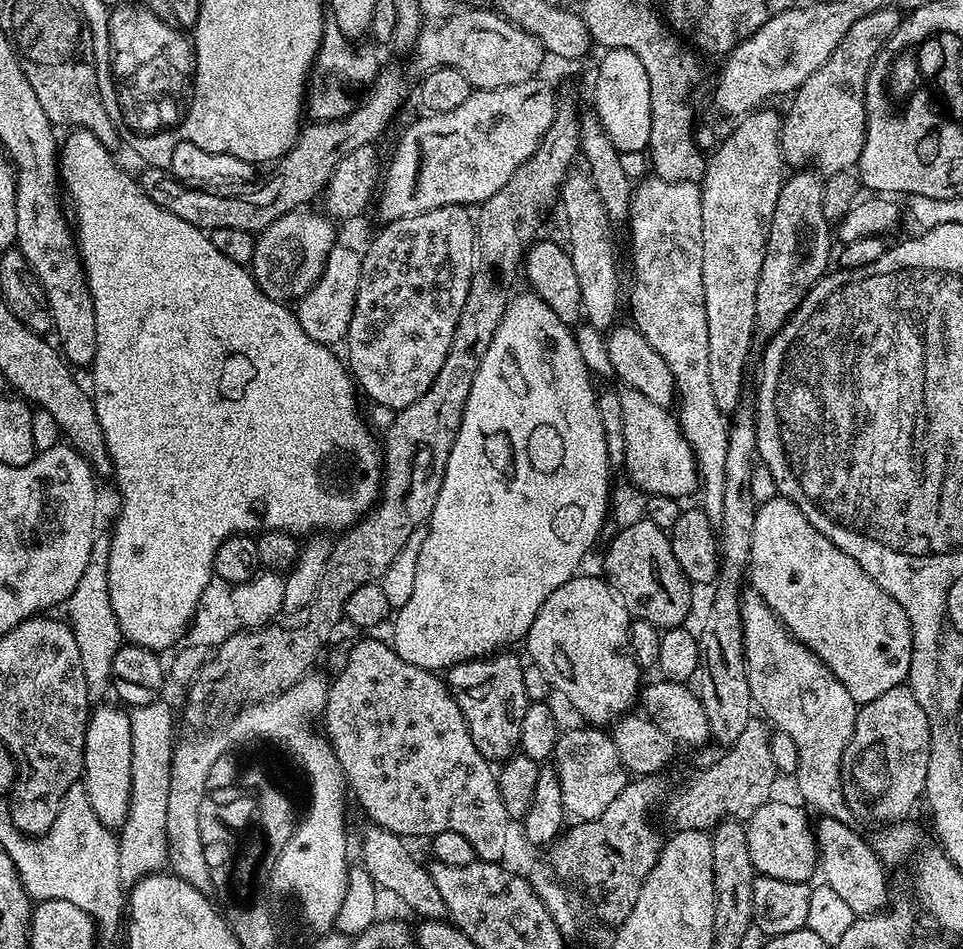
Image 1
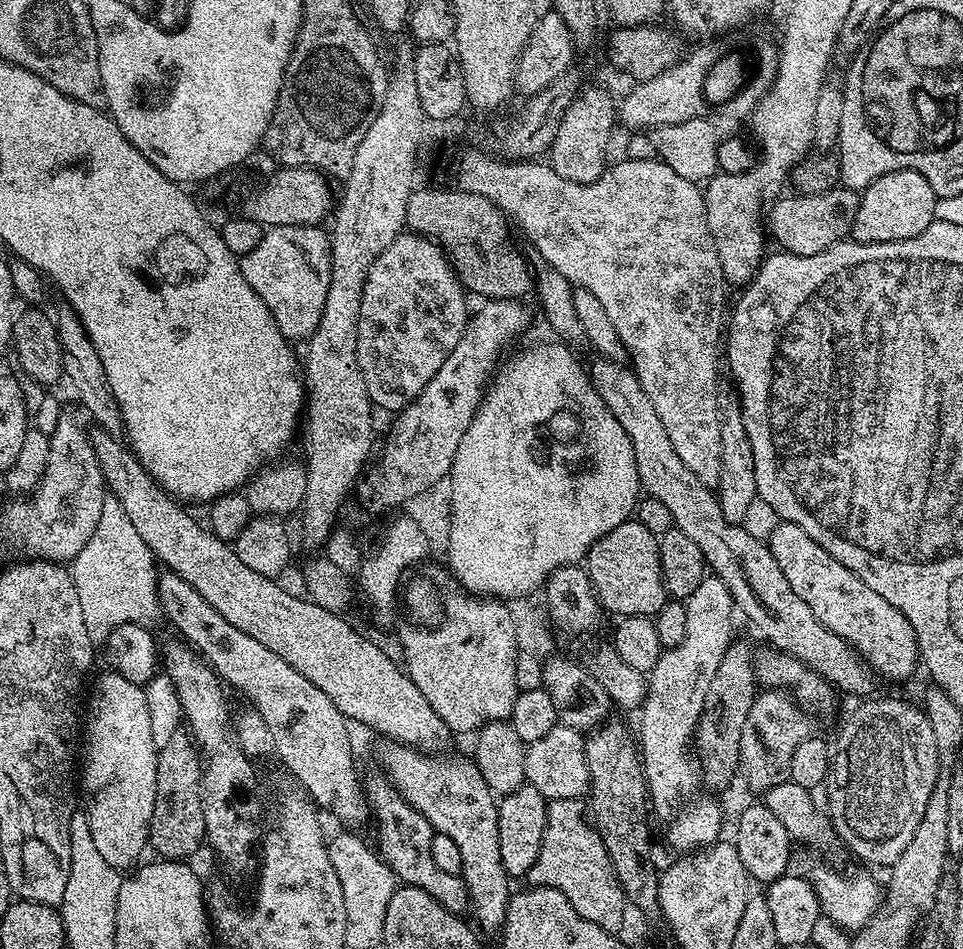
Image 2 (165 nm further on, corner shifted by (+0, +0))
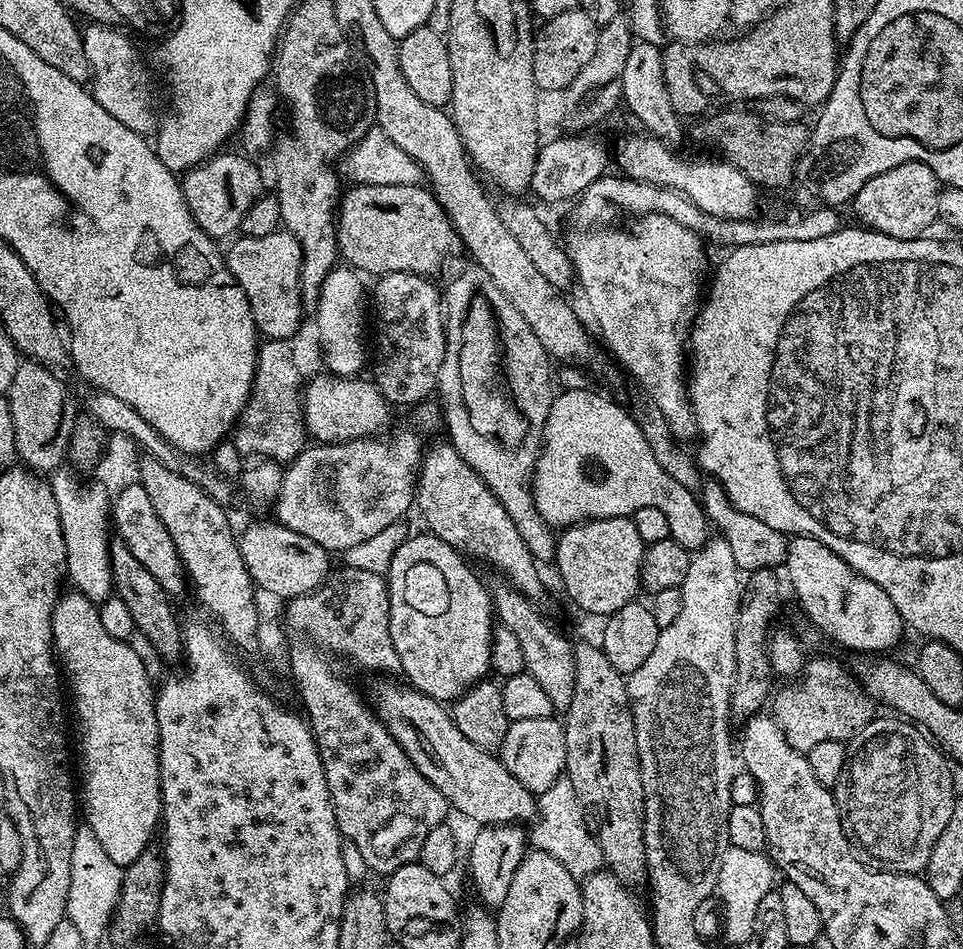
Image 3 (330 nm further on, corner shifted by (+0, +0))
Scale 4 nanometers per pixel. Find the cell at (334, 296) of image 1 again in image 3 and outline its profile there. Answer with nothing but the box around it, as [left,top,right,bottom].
[226,230,306,341]

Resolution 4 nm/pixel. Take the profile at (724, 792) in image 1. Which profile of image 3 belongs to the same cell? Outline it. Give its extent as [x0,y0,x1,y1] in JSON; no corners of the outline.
[774,656,874,753]

